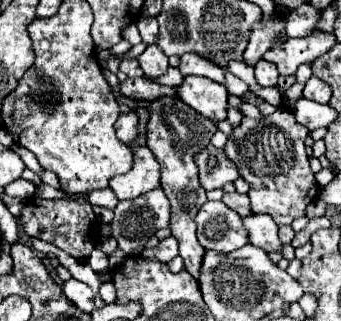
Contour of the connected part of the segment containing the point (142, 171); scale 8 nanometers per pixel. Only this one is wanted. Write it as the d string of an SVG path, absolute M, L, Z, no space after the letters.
M146 146L134 150L134 166L130 172L114 176L110 180L110 188L114 190L118 200L138 198L140 194L146 194L158 186L160 186L160 168L156 166L154 154Z

